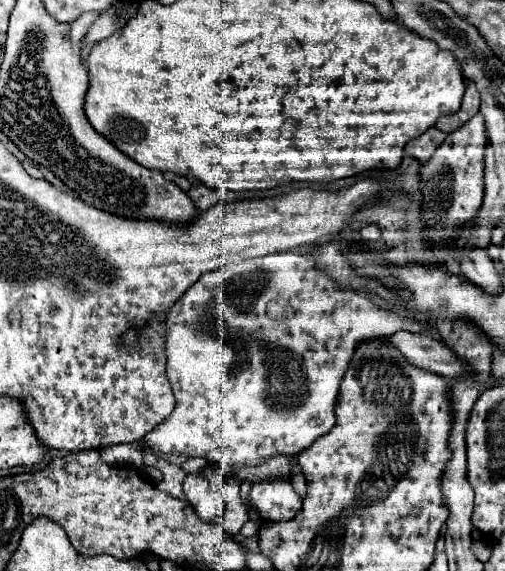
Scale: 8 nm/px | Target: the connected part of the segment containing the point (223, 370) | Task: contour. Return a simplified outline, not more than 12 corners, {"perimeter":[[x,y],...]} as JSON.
{"perimeter":[[277,253],[165,313],[145,447],[243,465],[335,425],[359,341],[427,325]]}

